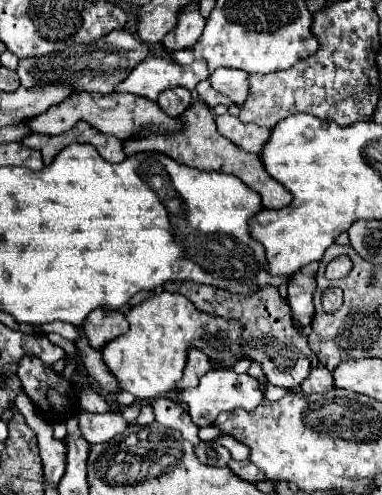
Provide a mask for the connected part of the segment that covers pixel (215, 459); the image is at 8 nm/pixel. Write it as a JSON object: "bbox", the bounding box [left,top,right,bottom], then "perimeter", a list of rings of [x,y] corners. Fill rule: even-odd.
{"bbox":[194,441,232,467],"perimeter":[[[200,441],[194,447],[194,453],[200,459],[200,463],[210,465],[210,467],[228,467],[228,463],[232,459],[230,451],[216,441]]]}

